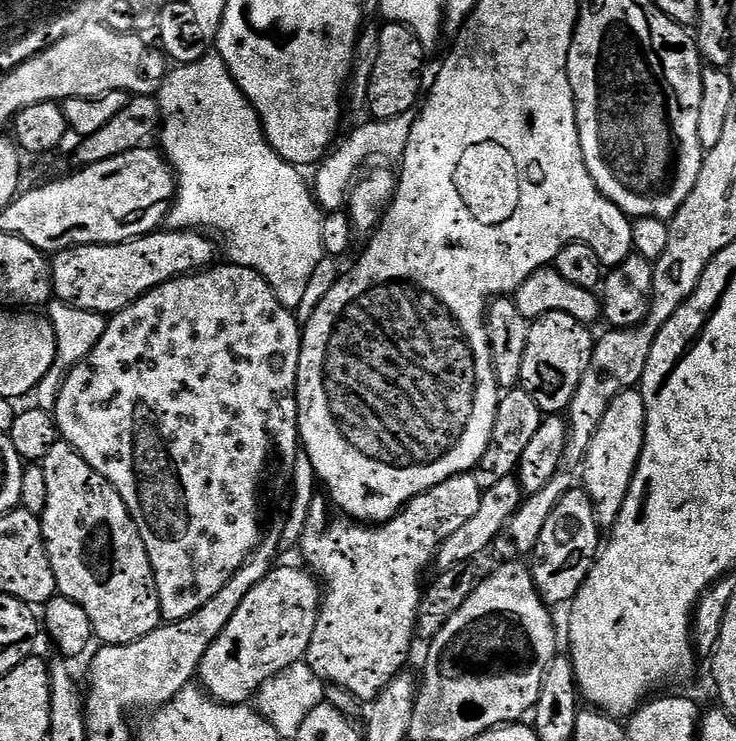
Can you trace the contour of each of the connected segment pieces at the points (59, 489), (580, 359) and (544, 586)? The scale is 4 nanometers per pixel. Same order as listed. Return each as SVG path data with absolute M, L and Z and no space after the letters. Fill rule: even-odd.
M61 442L54 445L50 454L46 454L42 463L46 474L46 510L39 518L44 535L44 545L50 558L50 566L54 570L57 593L78 602L78 606L82 606L82 610L86 610L86 614L90 614L92 631L95 639L101 645L129 644L138 638L146 638L146 634L150 634L154 629L159 628L162 623L158 590L156 589L156 575L150 566L150 558L146 554L146 542L142 542L142 534L138 534L138 526L128 512L126 502L122 502L118 490L114 490L114 486L110 486L110 482L106 478L102 478L102 474L98 474L98 470L94 470L90 466L90 462L86 462L86 458L82 458L82 454L78 454L78 450L74 450L69 444Z
M561 312L539 316L529 323L519 387L524 388L534 402L538 402L541 413L560 414L567 409L578 382L582 382L582 374L586 374L586 366L590 366L594 343L592 331L589 325Z
M580 486L569 488L566 494L562 494L562 498L554 506L554 510L550 510L550 518L546 518L546 526L542 526L542 534L537 538L536 547L530 553L534 586L544 599L545 604L549 606L555 606L555 604L571 605L572 599L576 597L578 590L586 582L597 555L601 551L602 536L600 540L600 535L602 535L602 529L596 520L594 506L590 502L588 493Z

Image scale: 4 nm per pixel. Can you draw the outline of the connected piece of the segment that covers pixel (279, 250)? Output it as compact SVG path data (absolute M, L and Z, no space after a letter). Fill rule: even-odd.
M206 54L201 60L171 70L173 72L169 76L167 73L163 77L158 93L162 121L158 140L164 143L163 155L176 173L174 212L180 215L179 227L184 230L207 230L209 233L221 232L224 235L224 248L228 251L227 259L243 268L253 268L267 282L270 290L274 290L278 302L294 310L298 302L302 302L306 285L310 283L318 262L322 262L326 255L322 246L322 226L326 213L339 212L347 205L349 191L358 176L356 167L359 164L366 163L371 156L389 156L396 161L403 157L410 142L413 113L398 114L398 118L385 120L373 119L372 124L358 129L353 136L345 140L343 137L315 169L316 201L300 173L303 171L281 158L274 146L270 146L256 107L245 98L244 91L234 82L226 62L219 54Z

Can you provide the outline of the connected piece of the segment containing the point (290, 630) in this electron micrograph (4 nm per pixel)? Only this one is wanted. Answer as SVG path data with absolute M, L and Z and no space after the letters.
M273 567L268 576L262 578L262 582L258 582L258 586L250 590L250 594L246 594L242 606L238 606L238 611L234 613L234 618L226 622L226 630L222 630L218 638L214 638L210 650L206 650L206 658L202 658L199 683L219 704L248 704L267 680L273 679L280 671L308 655L310 638L314 634L320 613L322 584L311 571L308 573L300 568L280 567Z

